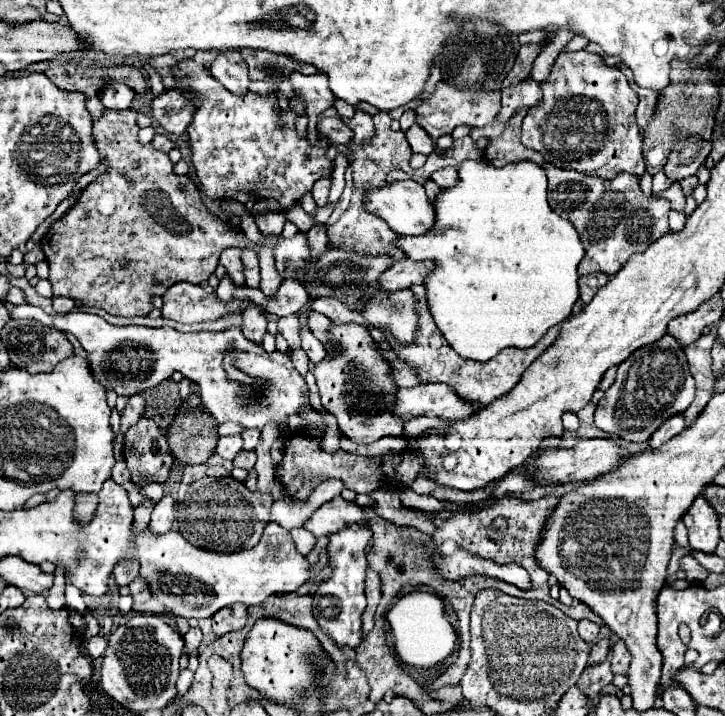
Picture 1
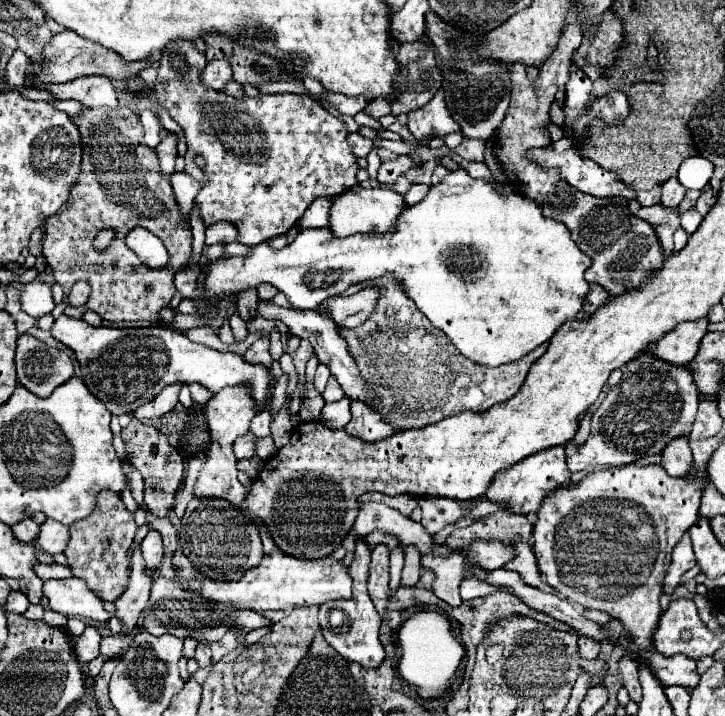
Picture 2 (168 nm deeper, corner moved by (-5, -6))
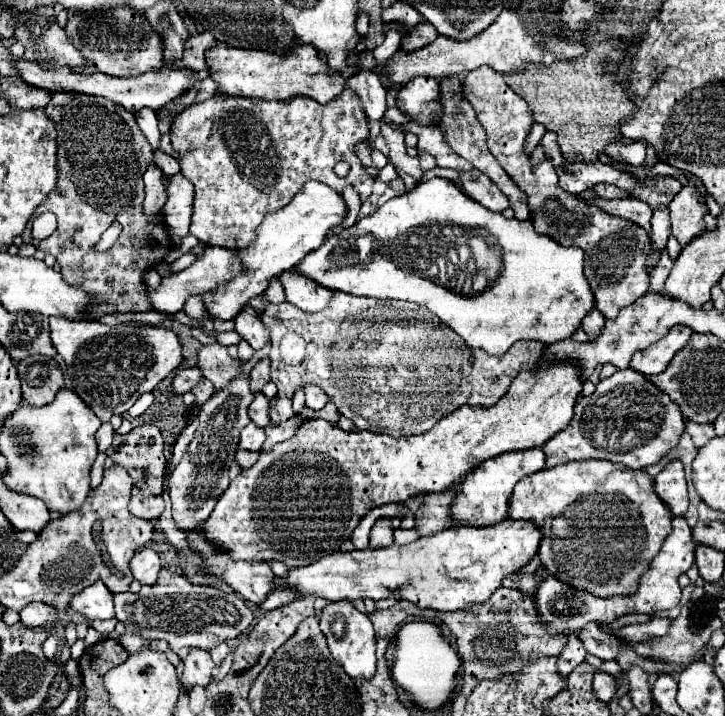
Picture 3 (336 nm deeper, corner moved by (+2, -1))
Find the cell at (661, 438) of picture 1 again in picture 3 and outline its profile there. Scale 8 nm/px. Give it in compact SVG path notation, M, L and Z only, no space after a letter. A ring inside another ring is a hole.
M670 460L664 470L654 478L656 494L670 506L674 516L684 516L688 508L688 490L682 462Z

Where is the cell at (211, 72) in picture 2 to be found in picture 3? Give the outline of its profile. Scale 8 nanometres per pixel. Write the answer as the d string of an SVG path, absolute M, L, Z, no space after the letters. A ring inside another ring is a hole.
M16 58L18 66L18 78L26 82L28 86L44 88L50 92L86 92L94 96L106 96L120 106L124 106L130 112L138 112L142 108L152 108L158 110L176 96L184 92L184 88L194 80L194 70L184 70L184 68L170 68L164 66L160 70L150 70L146 74L140 74L138 78L110 78L106 74L80 74L80 72L70 72L68 68L56 68L56 70L42 70L34 62L26 62L24 58Z

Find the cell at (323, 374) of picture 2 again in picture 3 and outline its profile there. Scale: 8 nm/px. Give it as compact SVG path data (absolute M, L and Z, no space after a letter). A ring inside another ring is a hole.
M304 386L306 392L306 406L312 410L320 410L326 404L326 392L320 386Z

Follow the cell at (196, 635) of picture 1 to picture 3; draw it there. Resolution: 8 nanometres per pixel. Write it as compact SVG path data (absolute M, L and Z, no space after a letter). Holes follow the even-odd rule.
M192 648L184 660L182 688L206 686L212 680L212 668L214 668L214 662L212 662L210 654L206 650Z

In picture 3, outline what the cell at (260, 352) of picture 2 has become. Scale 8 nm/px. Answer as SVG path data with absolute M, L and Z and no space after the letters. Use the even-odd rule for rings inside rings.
M236 374L200 408L198 430L188 446L188 456L182 458L182 462L176 466L168 480L172 514L180 530L194 530L200 522L204 522L214 510L218 498L228 488L228 466L234 462L240 430L250 422L248 406L254 396L256 394L250 390L250 374Z

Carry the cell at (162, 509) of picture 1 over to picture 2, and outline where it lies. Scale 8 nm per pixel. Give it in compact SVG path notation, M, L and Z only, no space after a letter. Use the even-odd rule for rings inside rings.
M149 531L141 543L141 553L145 561L145 575L153 575L159 571L163 563L163 539L157 531Z

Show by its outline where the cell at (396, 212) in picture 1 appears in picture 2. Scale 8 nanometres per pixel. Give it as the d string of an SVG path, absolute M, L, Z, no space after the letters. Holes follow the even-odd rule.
M351 189L345 191L345 195L337 195L337 199L331 199L329 209L329 231L337 237L349 237L355 233L369 233L369 231L391 231L393 221L401 211L405 209L403 195L387 189Z

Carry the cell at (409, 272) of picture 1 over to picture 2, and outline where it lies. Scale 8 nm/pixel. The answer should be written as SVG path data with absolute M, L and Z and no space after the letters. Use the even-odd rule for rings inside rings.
M363 289L351 297L339 295L323 301L327 315L343 327L357 327L357 323L365 323L365 319L373 313L375 301L379 297L379 289Z

